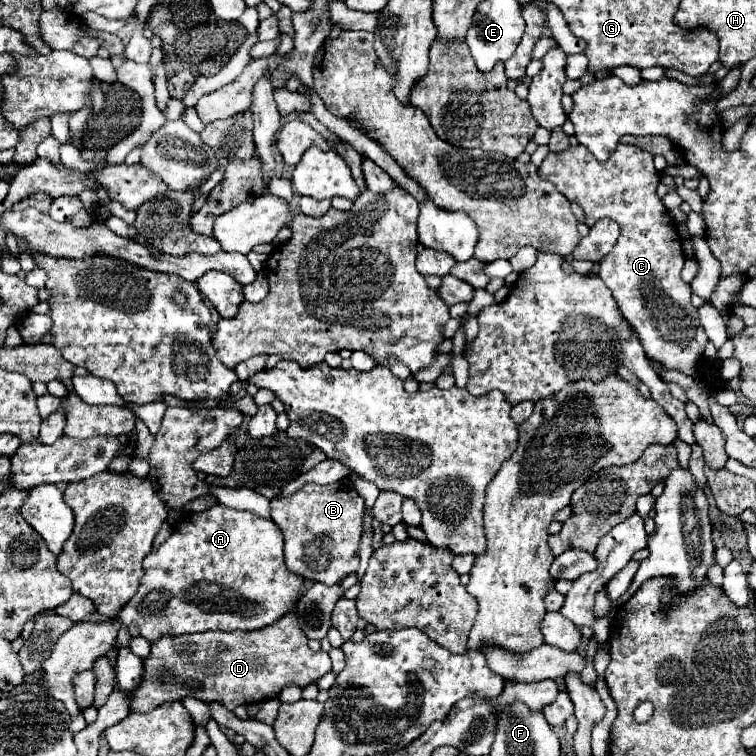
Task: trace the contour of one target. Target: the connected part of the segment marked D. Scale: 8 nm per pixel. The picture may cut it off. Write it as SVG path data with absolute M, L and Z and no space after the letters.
M291 610L281 622L253 630L253 632L201 632L201 634L183 634L183 636L165 636L151 644L151 656L145 662L145 674L141 686L133 692L133 712L149 712L165 702L181 700L183 696L193 696L201 702L217 700L225 708L233 710L239 704L255 704L261 700L275 698L285 686L297 684L305 688L311 682L317 682L327 672L331 672L331 658L325 650L313 652L307 646L307 636L297 624L297 614Z

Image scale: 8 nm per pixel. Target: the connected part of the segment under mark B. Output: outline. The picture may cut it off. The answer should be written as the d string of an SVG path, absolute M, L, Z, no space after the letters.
M339 480L335 484L305 484L293 496L271 500L271 520L281 528L285 538L285 564L295 574L323 584L341 582L347 574L359 568L359 538L363 532L363 498L355 492L351 480Z

